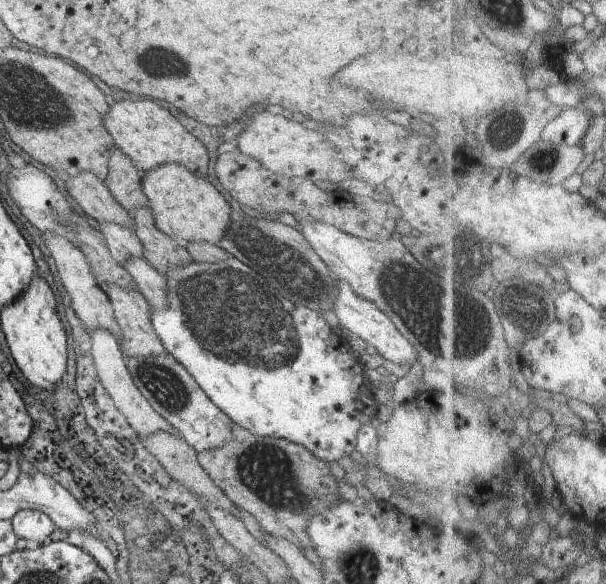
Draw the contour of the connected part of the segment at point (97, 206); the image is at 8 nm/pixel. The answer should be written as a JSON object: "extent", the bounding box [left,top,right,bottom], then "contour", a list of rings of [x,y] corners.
{"extent":[65,172,136,231],"contour":[[[80,172],[72,178],[65,178],[68,192],[80,204],[84,214],[94,218],[100,225],[111,222],[131,231],[136,230],[134,220],[128,219],[126,211],[112,196],[109,188],[105,183],[100,182],[94,174]]]}

